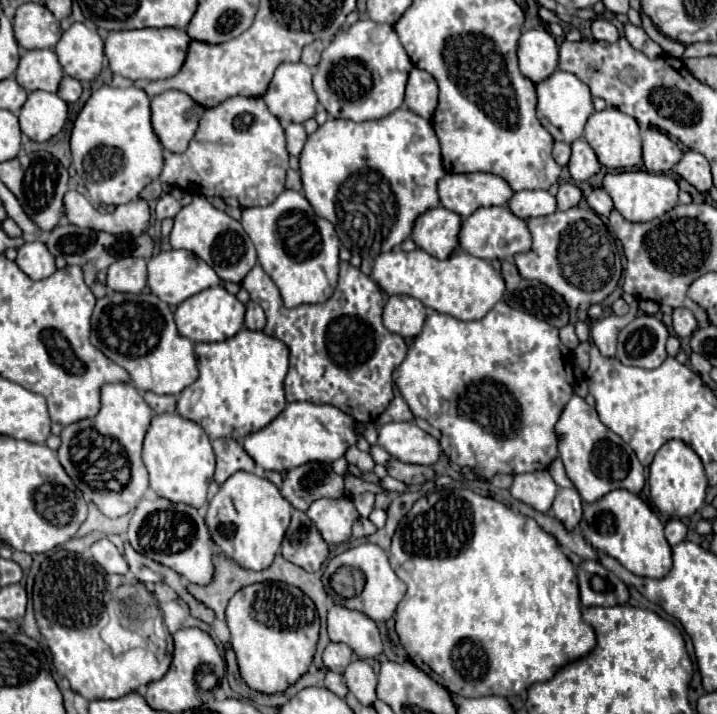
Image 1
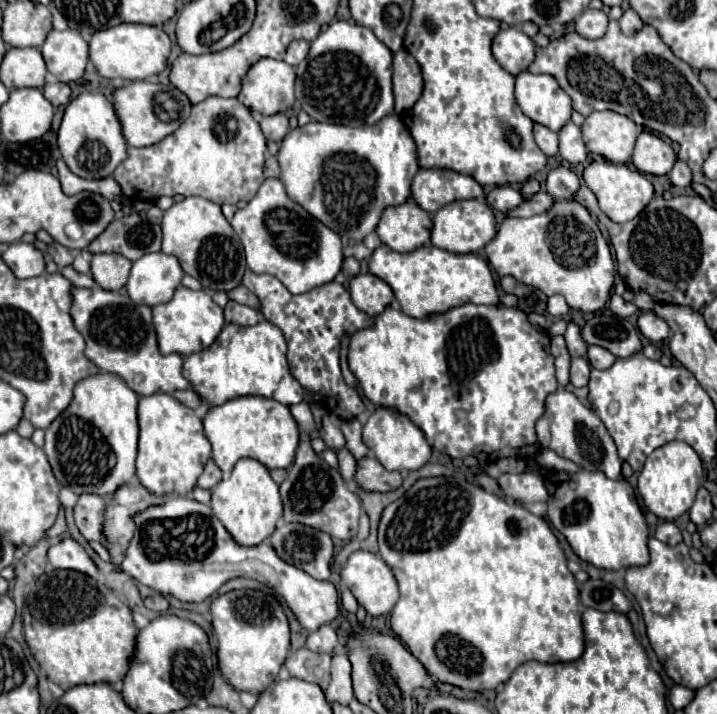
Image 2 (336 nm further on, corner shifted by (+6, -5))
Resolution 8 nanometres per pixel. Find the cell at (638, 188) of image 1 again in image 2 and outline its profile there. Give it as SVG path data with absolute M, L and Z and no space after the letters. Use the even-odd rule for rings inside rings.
M591 161L583 169L583 181L595 193L601 211L615 223L635 219L653 199L653 185L639 171L631 171L627 165L615 165L611 161Z

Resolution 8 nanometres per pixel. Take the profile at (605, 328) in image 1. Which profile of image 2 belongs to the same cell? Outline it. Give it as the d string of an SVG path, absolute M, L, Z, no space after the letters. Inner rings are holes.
M589 345L587 357L589 357L591 367L595 367L595 369L609 369L615 363L615 359L617 359L613 353L609 353L607 349L597 347L597 345Z

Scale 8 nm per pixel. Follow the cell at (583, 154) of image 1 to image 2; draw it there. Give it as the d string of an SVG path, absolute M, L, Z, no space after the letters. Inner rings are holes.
M573 121L565 123L563 129L559 131L559 153L571 165L585 163L587 159L587 147L583 143L581 129Z

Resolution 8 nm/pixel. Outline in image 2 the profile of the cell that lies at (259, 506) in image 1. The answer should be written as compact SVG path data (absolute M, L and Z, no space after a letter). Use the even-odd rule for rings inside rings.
M239 459L231 475L211 489L211 507L225 529L239 545L259 545L275 531L275 523L283 515L279 485L271 479L269 469L257 459Z

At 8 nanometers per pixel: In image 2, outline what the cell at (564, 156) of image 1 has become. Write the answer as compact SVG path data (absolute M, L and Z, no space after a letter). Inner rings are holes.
M535 123L533 125L533 135L535 135L535 143L539 145L539 149L545 153L545 155L555 155L557 149L559 149L559 135L555 131L551 131L549 127L545 125L539 125Z

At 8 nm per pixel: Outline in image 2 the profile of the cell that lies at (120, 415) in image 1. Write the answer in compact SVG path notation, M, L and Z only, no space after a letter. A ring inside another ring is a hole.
M97 373L93 377L81 379L75 385L73 401L45 431L45 447L43 447L53 467L53 473L63 487L69 487L77 495L81 493L107 495L107 493L113 493L119 485L133 481L137 439L139 439L137 401L139 397L135 395L135 391L131 391L129 385L113 373Z

